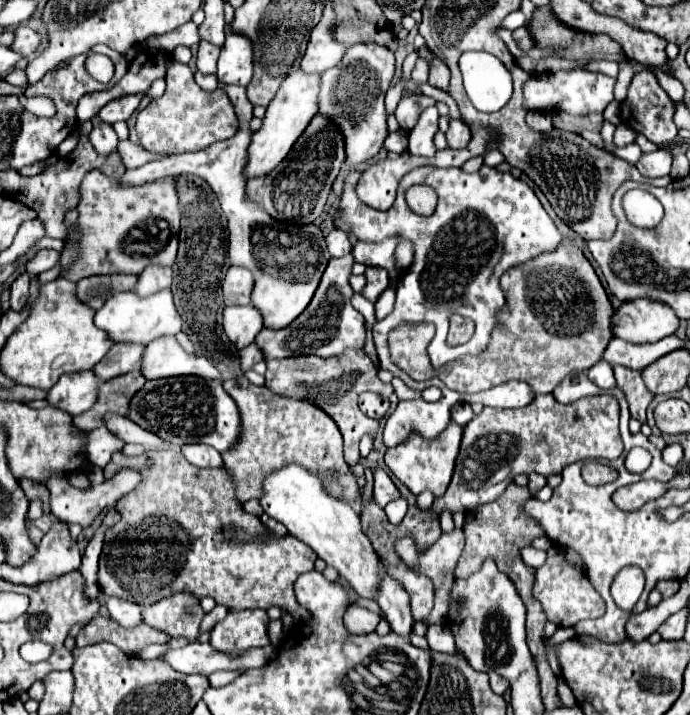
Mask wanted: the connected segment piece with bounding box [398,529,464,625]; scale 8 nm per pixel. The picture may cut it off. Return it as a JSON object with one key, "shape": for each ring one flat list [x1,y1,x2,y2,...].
{"shape":[[454,529,450,535,442,535,430,549,426,549,426,553,418,555,418,551,414,549,414,543,410,539,406,541,398,541,398,553,400,557,418,573,426,573,432,581,434,581,434,609,430,611,426,622,428,625,433,624,446,624,448,620,448,601,450,601,450,589,454,583,454,569,458,563,458,557,464,549,464,533,460,529]]}

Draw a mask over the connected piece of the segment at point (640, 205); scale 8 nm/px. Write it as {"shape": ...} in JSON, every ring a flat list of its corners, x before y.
{"shape":[[630,189,622,199,622,207,628,221,632,221,634,227,642,229,654,229,664,215,662,205,656,201,656,197,642,189]]}

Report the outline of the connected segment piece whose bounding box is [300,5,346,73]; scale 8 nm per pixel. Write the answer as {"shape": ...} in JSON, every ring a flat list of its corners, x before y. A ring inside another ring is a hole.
{"shape":[[328,5,324,9,324,15,322,15,322,21,312,29,312,35,310,35,310,41,308,41,308,49,302,57,302,71,306,73,322,73,330,67,334,67,340,59,342,59,342,53,346,51,344,45,338,45,334,43,332,35,330,35,330,23,336,15,334,15,334,9,332,5]]}

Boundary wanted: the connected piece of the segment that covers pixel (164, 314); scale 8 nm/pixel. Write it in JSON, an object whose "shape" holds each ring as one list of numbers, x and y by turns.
{"shape":[[164,289,160,293,154,293,150,297,138,297,134,291,116,293,110,297,100,311,94,315,94,325,104,329,108,333,108,339,112,343,138,343,148,345,150,341,164,337,164,335,176,335,182,329,182,319,174,307,170,289]]}

